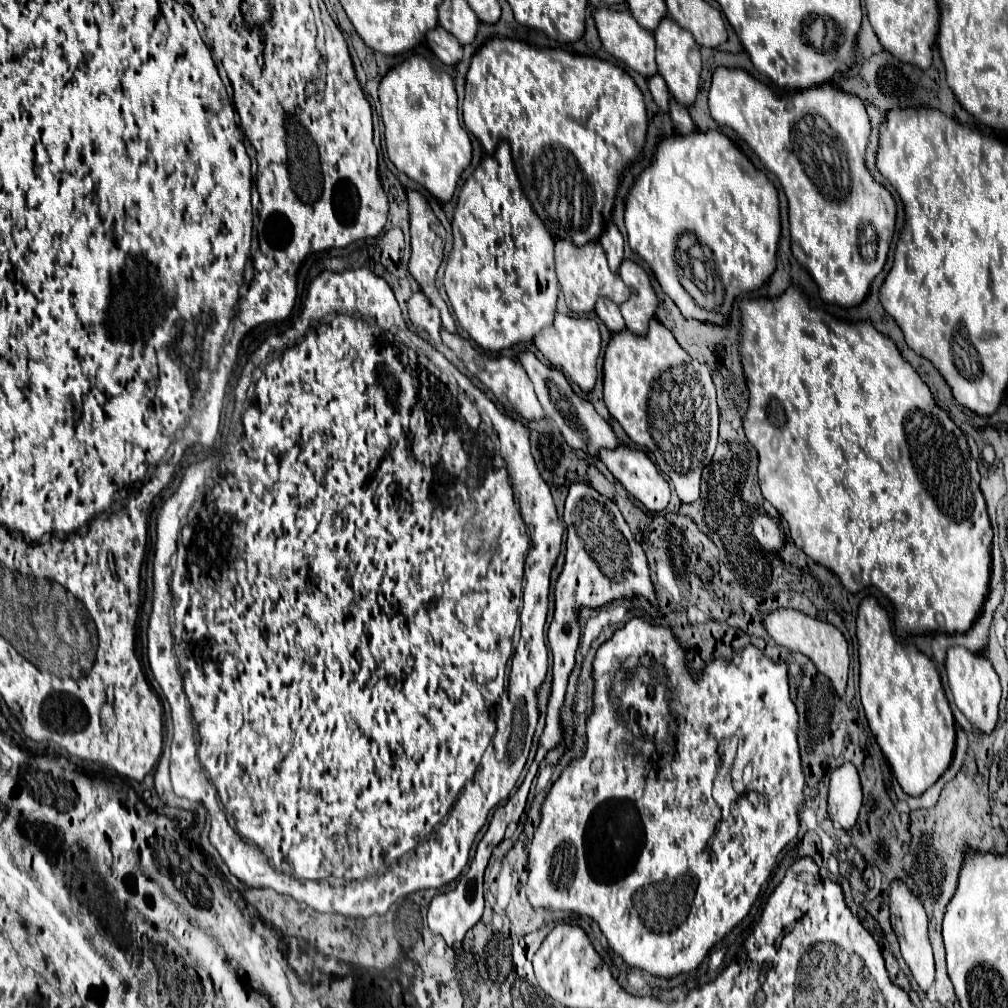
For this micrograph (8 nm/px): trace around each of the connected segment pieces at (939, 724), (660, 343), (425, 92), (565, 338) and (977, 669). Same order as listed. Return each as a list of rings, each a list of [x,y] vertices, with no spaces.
[[[865,597],[859,605],[859,615],[856,619],[857,641],[861,639],[861,671],[859,671],[859,693],[861,703],[869,721],[869,727],[883,749],[887,761],[893,767],[893,773],[903,787],[903,791],[911,797],[923,795],[937,779],[945,773],[953,759],[955,749],[955,719],[945,697],[941,677],[933,665],[933,661],[921,653],[915,645],[901,645],[893,633],[893,619],[887,609],[875,599]]]
[[[651,319],[647,335],[633,335],[629,329],[617,331],[611,335],[611,341],[605,351],[603,363],[603,381],[605,381],[605,405],[611,415],[621,423],[625,433],[637,445],[651,451],[657,459],[657,467],[673,485],[677,497],[683,503],[693,503],[699,499],[699,481],[705,465],[711,463],[715,447],[717,447],[717,427],[719,427],[719,411],[715,401],[715,385],[711,373],[701,367],[701,363],[693,361],[675,335],[667,331],[657,319]]]
[[[413,55],[389,69],[379,83],[387,155],[395,167],[427,187],[439,201],[451,201],[457,181],[471,163],[471,139],[461,127],[453,79],[425,57]]]
[[[555,313],[555,323],[545,327],[535,339],[535,347],[555,365],[559,367],[575,385],[583,391],[591,391],[597,379],[597,357],[601,349],[601,335],[595,319],[587,317],[569,317],[563,313]]]
[[[951,647],[947,651],[947,677],[949,689],[963,715],[983,733],[991,733],[997,723],[997,707],[1001,701],[1001,683],[991,661],[979,653],[971,653],[965,647]]]

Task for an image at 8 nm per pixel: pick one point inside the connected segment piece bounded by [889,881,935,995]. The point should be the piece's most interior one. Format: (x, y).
(909, 919)

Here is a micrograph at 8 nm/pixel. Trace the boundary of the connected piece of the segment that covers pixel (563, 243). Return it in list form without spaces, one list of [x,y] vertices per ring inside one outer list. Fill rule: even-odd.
[[[559,239],[555,243],[555,263],[557,263],[557,279],[561,285],[561,291],[565,295],[567,307],[573,313],[577,313],[577,315],[591,313],[595,309],[595,303],[599,297],[613,299],[617,275],[609,269],[607,257],[605,257],[605,253],[597,241],[587,243],[583,247],[577,247],[569,239]]]

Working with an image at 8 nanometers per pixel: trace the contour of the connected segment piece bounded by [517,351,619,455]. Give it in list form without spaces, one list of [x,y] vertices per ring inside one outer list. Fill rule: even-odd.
[[[531,351],[519,353],[519,355],[517,355],[517,361],[519,361],[519,363],[523,365],[523,369],[527,371],[527,375],[529,375],[529,379],[531,379],[531,383],[533,383],[533,387],[535,387],[535,393],[537,393],[537,397],[539,397],[539,401],[541,401],[545,413],[547,413],[547,417],[559,427],[559,431],[563,433],[565,441],[567,441],[573,449],[581,449],[581,451],[587,451],[589,455],[597,455],[597,451],[599,451],[601,447],[613,449],[613,447],[619,445],[619,441],[617,441],[613,429],[609,427],[609,423],[595,411],[595,407],[593,407],[587,399],[579,397],[579,395],[573,391],[571,383],[565,379],[565,375],[563,375],[561,371],[543,365],[543,363],[537,359],[537,355],[531,353]]]

